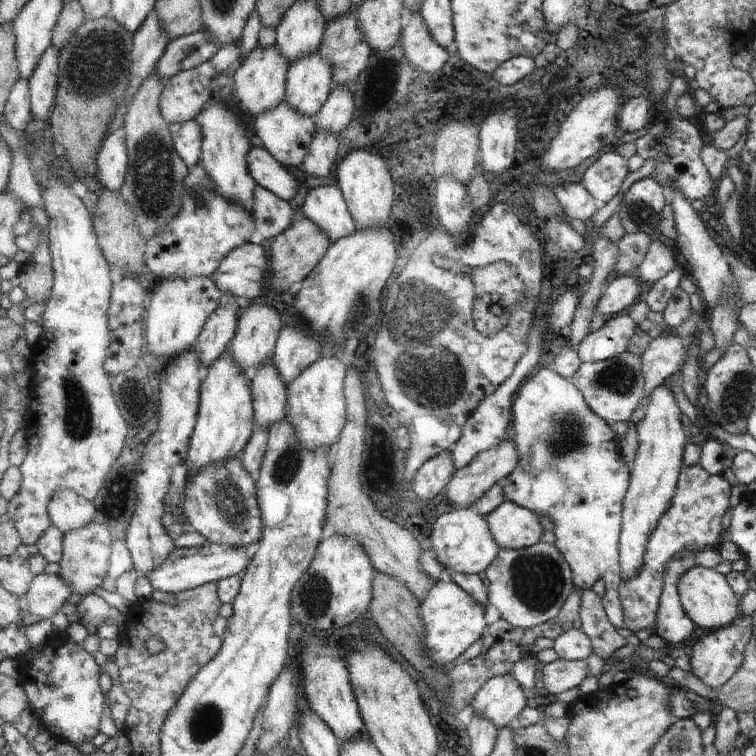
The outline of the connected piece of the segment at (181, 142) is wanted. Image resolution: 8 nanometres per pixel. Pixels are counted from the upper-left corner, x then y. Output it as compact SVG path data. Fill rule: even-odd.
M197 121L170 123L174 135L175 148L182 155L188 168L193 168L202 162L203 130Z

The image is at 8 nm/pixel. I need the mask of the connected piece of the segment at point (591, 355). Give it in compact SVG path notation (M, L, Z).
M626 312L607 318L607 324L603 328L589 334L575 349L584 363L596 363L621 356L627 351L627 342L633 336L636 326Z

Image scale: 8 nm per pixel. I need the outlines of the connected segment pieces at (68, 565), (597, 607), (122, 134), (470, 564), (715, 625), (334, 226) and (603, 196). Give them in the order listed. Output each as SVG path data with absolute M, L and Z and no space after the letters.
M99 519L64 535L64 555L63 560L59 563L59 573L61 578L73 588L75 594L85 597L103 586L105 578L109 575L112 538L107 524Z
M592 590L583 592L582 631L589 635L594 653L608 662L611 654L627 646L626 635L613 626L603 604L604 596L599 597Z
M124 126L107 135L98 156L99 182L107 190L120 192L130 172L130 151Z
M473 507L452 508L441 515L432 526L430 541L433 552L445 569L453 572L457 570L459 574L476 575L485 572L502 552L499 542L495 542L495 536L491 534L490 523Z
M696 566L687 570L676 584L678 598L685 616L699 628L703 630L717 630L731 624L736 618L739 618L738 597L733 594L727 581L720 574L711 568Z
M338 183L310 189L299 212L321 226L332 243L358 230L358 223L355 222Z
M616 151L604 153L585 169L581 182L600 204L615 198L627 178L627 159Z

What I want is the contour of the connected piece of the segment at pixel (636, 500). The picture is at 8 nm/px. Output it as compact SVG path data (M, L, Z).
M661 384L657 386L651 394L649 394L648 403L644 405L645 414L641 421L635 423L635 432L637 434L638 447L634 460L629 464L630 484L627 489L626 501L623 510L623 526L622 536L620 537L620 563L622 566L622 580L635 578L639 574L639 570L644 565L646 554L646 545L650 540L651 533L658 526L666 510L670 508L671 501L674 498L675 489L678 488L678 474L681 472L681 450L685 450L685 434L679 422L679 414L681 410L673 400L673 394L669 390L669 386Z

